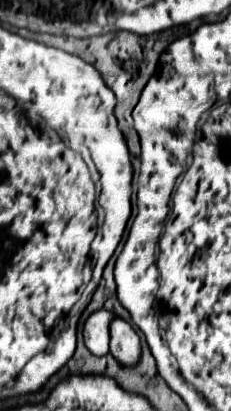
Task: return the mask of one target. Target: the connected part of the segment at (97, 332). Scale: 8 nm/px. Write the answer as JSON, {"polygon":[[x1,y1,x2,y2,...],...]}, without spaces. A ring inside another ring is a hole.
{"polygon":[[100,309,100,311,92,313,84,325,84,343,98,357,108,353,108,339,110,339,108,327,110,327,114,317,116,315,112,311]]}

